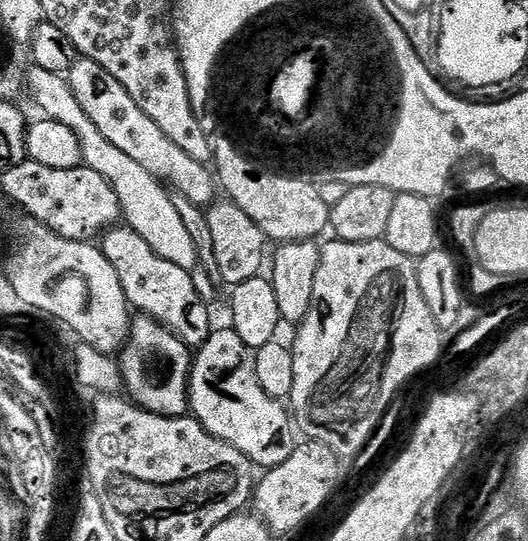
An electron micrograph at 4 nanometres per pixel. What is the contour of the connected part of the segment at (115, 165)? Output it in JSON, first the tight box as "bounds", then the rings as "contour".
{"bounds":[27,67,197,271],"contour":[[[35,67],[29,68],[27,92],[31,99],[33,97],[36,100],[37,107],[44,112],[41,114],[47,120],[66,123],[66,127],[70,127],[70,131],[78,135],[83,164],[90,171],[98,171],[98,175],[102,175],[102,179],[106,179],[106,183],[114,187],[123,224],[138,231],[138,235],[142,235],[142,239],[146,239],[146,243],[150,243],[150,247],[154,247],[154,251],[162,259],[170,259],[170,263],[189,271],[197,267],[194,242],[190,239],[177,208],[174,207],[172,193],[154,175],[150,175],[150,171],[146,171],[142,163],[130,159],[126,151],[118,151],[118,147],[114,147],[114,143],[110,143],[110,139],[106,139],[106,135],[102,135],[102,131],[94,127],[86,111],[82,111],[82,103],[78,103],[67,76]]]}

